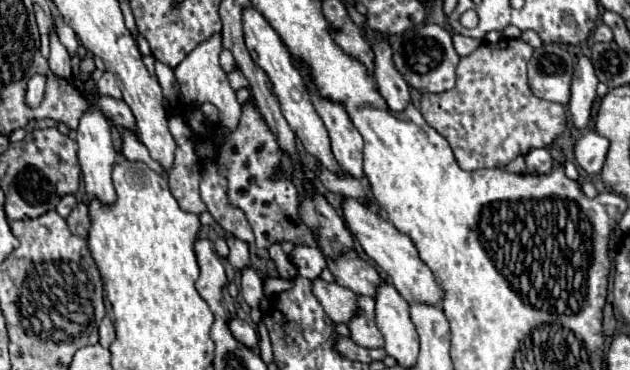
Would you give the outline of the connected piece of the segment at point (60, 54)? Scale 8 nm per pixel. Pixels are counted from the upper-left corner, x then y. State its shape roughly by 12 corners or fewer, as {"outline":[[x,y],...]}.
{"outline":[[55,29],[49,33],[49,67],[57,77],[71,77],[71,57]]}

